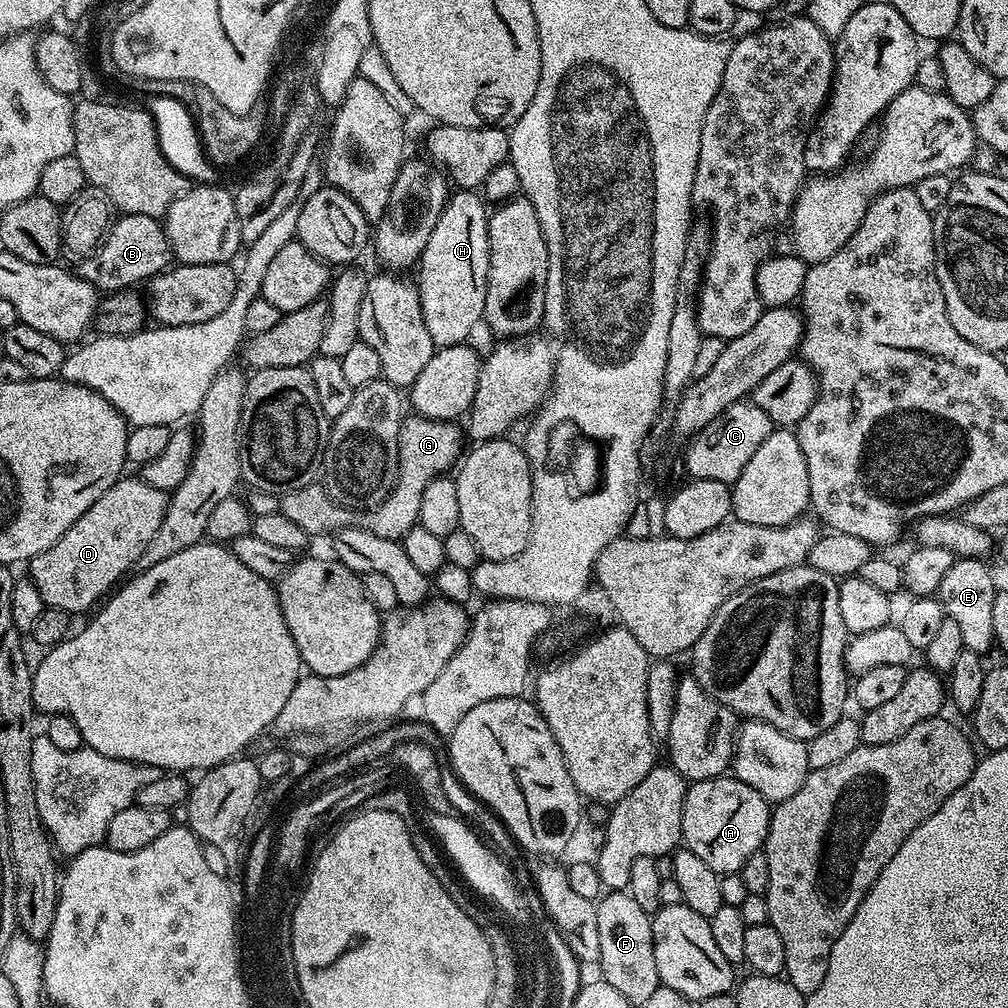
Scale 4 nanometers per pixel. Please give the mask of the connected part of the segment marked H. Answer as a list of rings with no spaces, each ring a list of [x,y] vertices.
[[[456,190],[448,197],[448,204],[438,218],[438,226],[434,226],[434,234],[430,234],[430,242],[426,242],[426,250],[422,250],[418,261],[420,268],[420,301],[422,302],[422,318],[426,318],[426,330],[430,330],[430,338],[437,348],[449,348],[455,344],[465,343],[468,335],[484,318],[486,302],[486,286],[488,285],[488,217],[489,209],[485,201],[475,191]]]

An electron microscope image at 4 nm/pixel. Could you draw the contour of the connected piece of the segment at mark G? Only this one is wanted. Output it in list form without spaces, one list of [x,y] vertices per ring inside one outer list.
[[[408,414],[403,417],[397,454],[397,480],[389,496],[376,508],[365,511],[358,520],[359,527],[378,534],[378,538],[403,541],[404,535],[420,519],[422,494],[434,478],[451,473],[461,459],[460,447],[466,444],[461,425],[451,420],[431,420]]]

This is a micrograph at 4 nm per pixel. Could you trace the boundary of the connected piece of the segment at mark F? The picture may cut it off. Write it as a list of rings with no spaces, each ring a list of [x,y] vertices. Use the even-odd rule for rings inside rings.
[[[612,890],[601,895],[598,910],[598,934],[602,945],[602,954],[598,961],[599,975],[622,998],[634,1006],[643,1006],[646,998],[654,990],[662,987],[658,978],[658,965],[654,963],[654,942],[652,941],[652,916],[626,890]]]

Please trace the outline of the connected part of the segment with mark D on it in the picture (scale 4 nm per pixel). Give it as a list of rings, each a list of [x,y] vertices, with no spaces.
[[[127,476],[116,480],[114,486],[110,486],[110,490],[106,490],[106,494],[102,494],[102,498],[98,498],[98,502],[94,502],[94,506],[90,506],[90,510],[86,510],[86,514],[82,514],[82,518],[78,518],[78,522],[74,522],[74,526],[70,526],[62,538],[58,538],[58,542],[54,542],[54,546],[27,561],[27,575],[34,586],[38,586],[38,594],[42,594],[47,607],[66,610],[70,614],[91,613],[113,591],[114,586],[119,585],[136,568],[138,558],[142,558],[142,552],[146,546],[150,546],[154,534],[158,534],[168,509],[169,493],[158,486],[150,486],[143,478],[136,477],[135,480]]]

